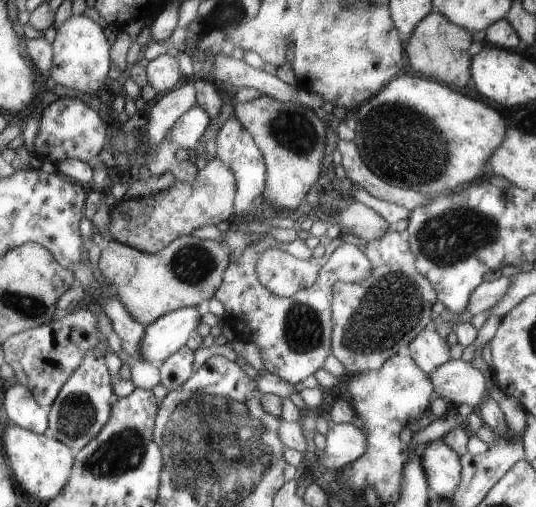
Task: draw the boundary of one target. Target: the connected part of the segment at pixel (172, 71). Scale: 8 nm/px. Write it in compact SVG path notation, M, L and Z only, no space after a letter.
M167 53L149 61L146 66L146 73L148 83L157 92L170 91L183 77L181 68L179 68L178 57L173 57Z

